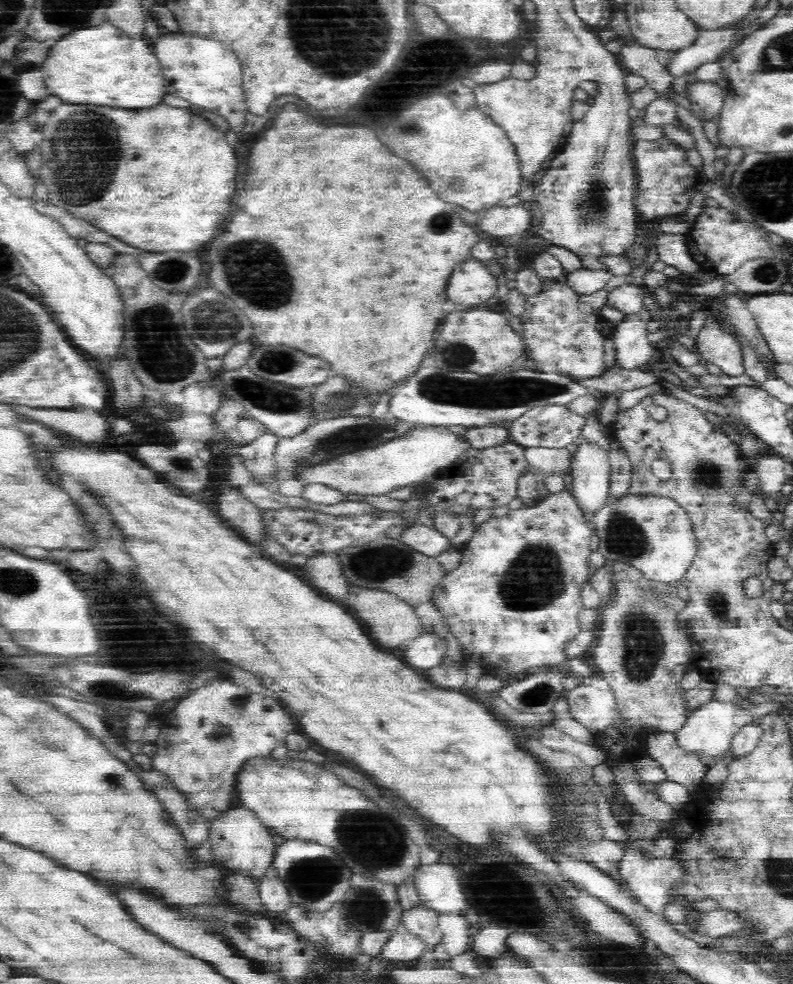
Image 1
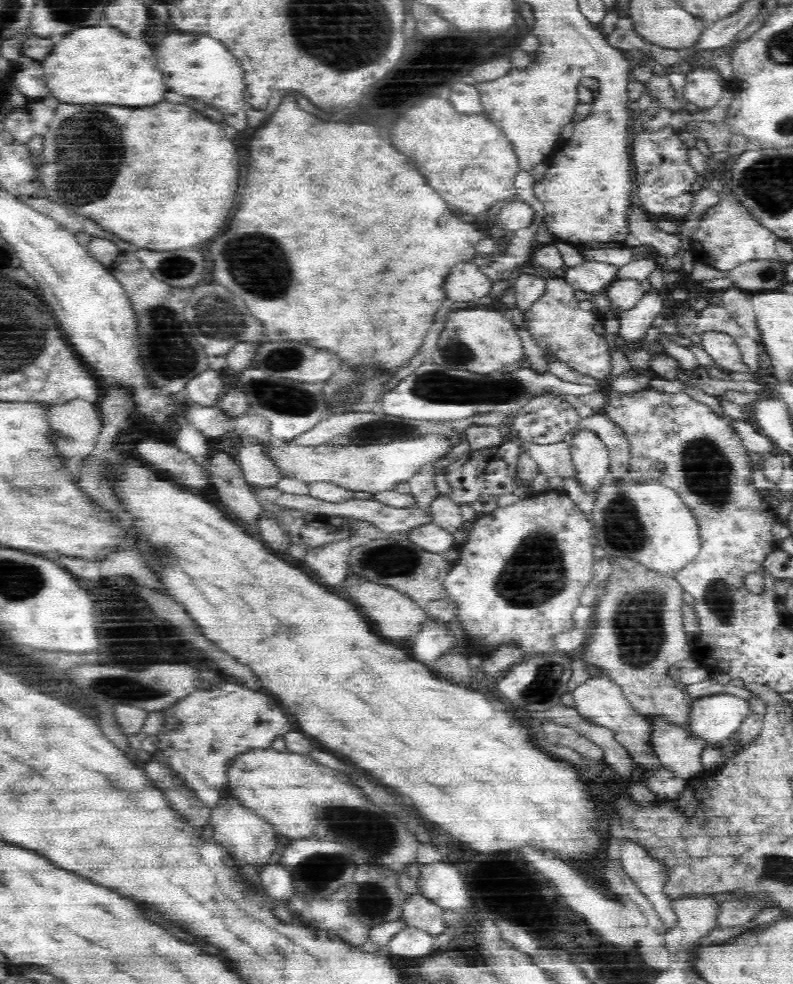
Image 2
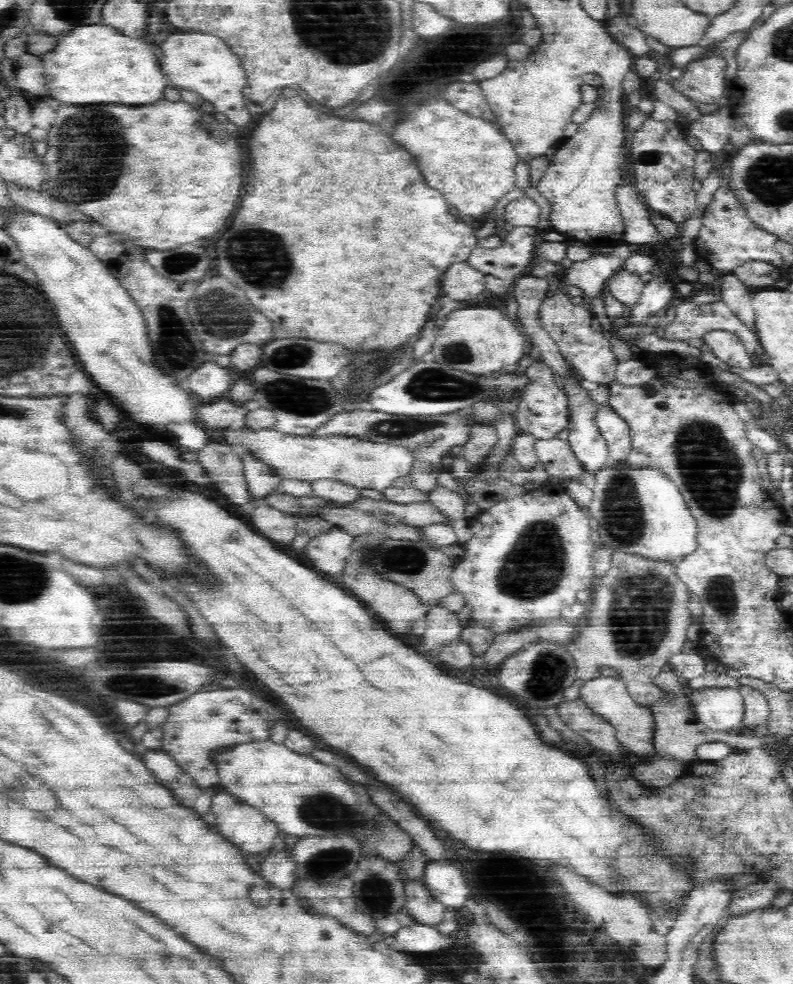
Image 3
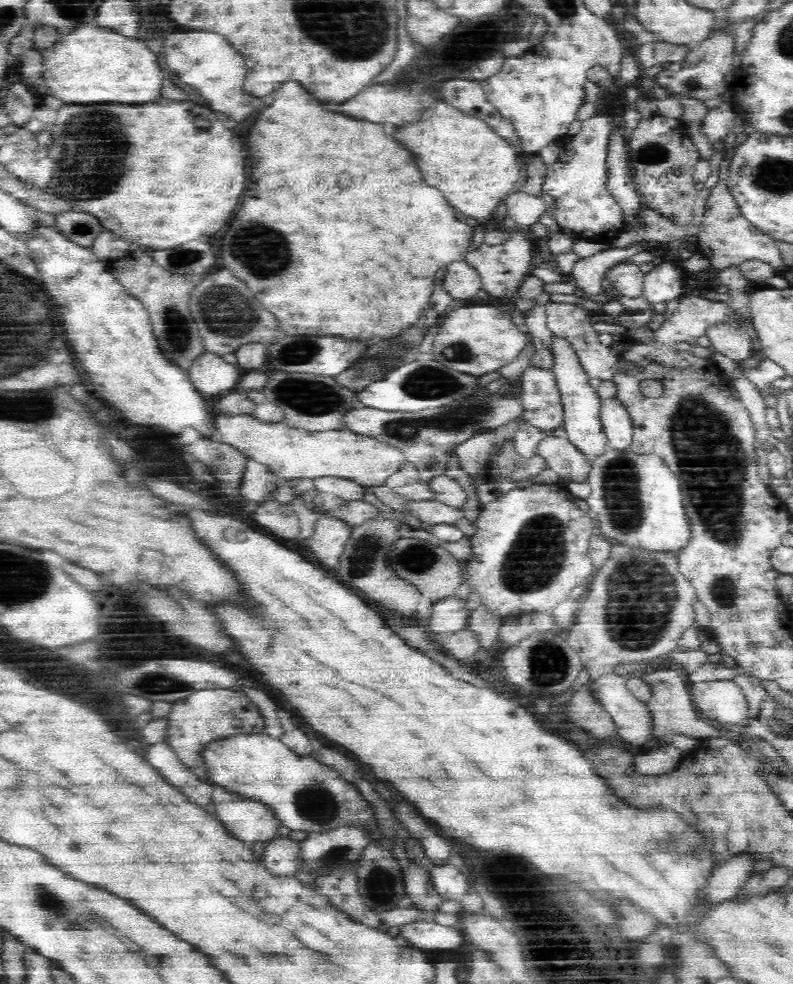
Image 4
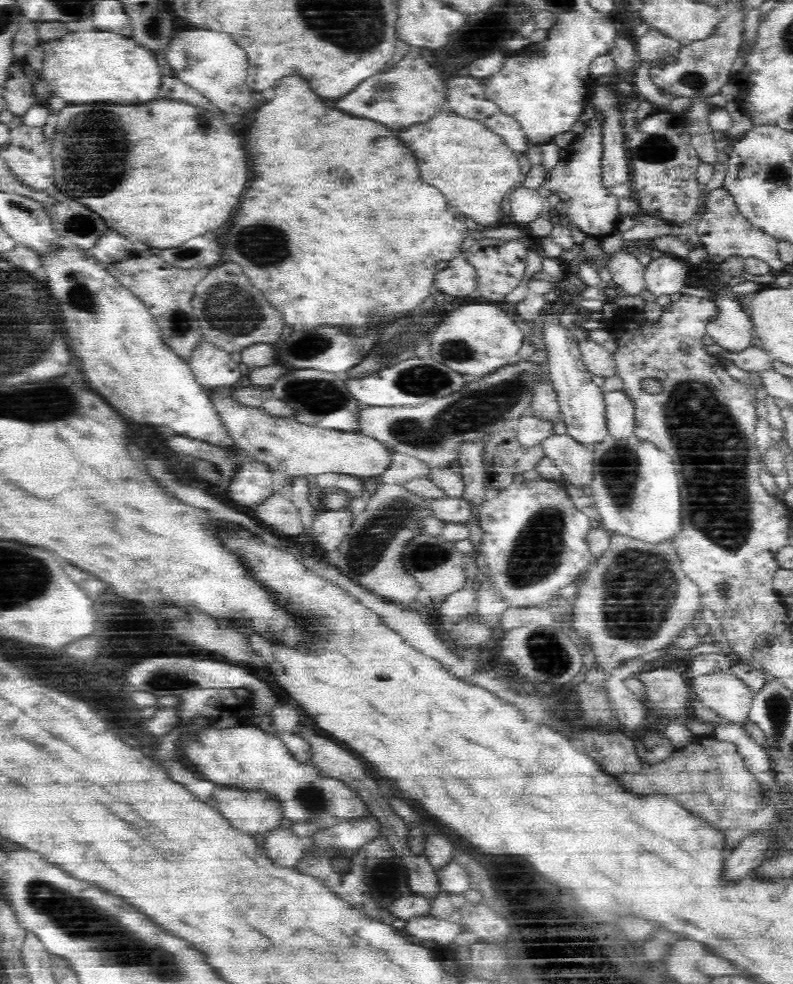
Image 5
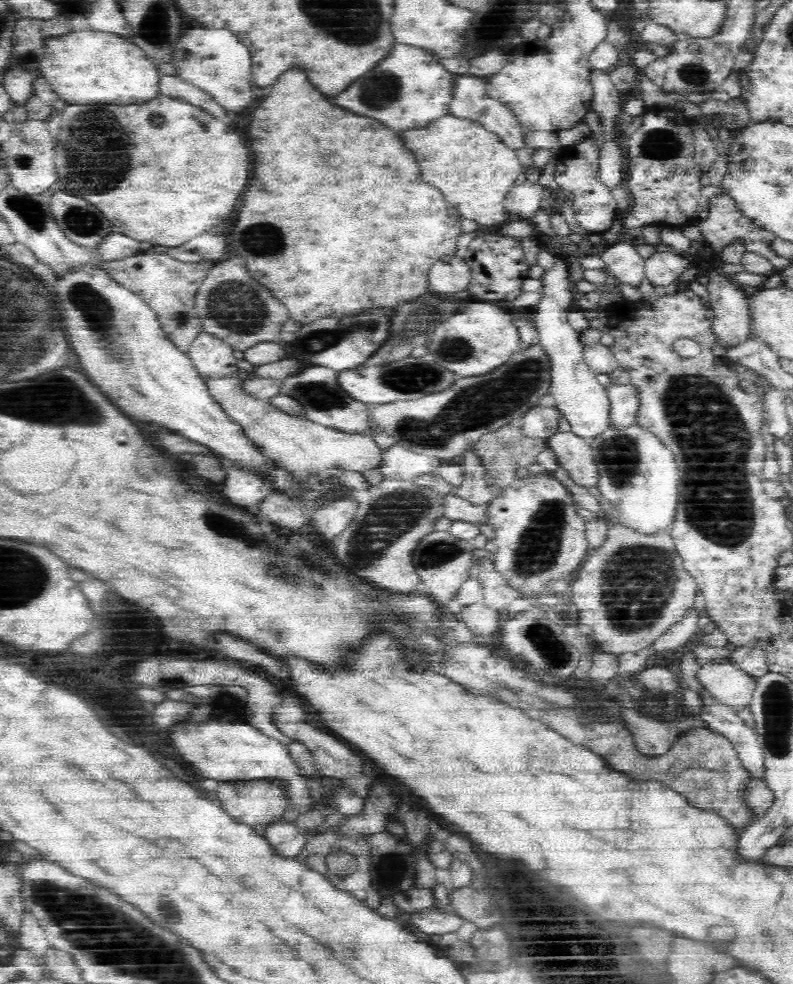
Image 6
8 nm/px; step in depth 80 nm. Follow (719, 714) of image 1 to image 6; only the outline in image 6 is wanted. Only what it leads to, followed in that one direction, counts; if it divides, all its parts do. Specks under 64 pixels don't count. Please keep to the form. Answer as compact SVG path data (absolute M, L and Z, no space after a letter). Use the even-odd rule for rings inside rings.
M727 657L726 659L713 659L702 664L698 679L702 681L702 684L712 696L715 696L724 704L733 706L738 712L750 706L759 678L740 669L740 667L736 666L736 663L732 662L730 657Z

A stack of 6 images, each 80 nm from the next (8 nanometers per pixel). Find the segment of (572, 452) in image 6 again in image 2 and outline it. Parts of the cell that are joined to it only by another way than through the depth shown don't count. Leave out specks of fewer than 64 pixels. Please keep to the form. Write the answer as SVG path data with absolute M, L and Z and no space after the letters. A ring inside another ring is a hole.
M569 443L529 444L530 456L538 463L539 472L549 477L574 478L578 471L573 463Z

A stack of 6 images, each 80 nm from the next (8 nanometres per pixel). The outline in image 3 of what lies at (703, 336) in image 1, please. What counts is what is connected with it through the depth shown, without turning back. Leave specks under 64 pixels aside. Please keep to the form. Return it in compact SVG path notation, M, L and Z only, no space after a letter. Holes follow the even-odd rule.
M717 329L707 332L704 336L705 348L716 357L731 366L750 368L756 362L744 341L735 333L726 329Z

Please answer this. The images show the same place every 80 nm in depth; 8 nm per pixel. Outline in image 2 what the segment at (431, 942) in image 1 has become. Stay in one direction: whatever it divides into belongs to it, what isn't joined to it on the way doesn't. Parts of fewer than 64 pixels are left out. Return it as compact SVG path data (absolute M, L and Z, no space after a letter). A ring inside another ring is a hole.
M419 890L407 894L403 904L403 918L407 924L427 930L434 936L447 928L443 921L445 912L446 910L442 905L426 898Z

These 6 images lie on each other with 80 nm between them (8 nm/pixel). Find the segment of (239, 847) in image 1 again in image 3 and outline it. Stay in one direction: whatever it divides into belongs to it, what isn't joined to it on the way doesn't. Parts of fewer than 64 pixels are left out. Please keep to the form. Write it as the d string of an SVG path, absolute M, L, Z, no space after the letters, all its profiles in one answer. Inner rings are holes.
M218 786L213 794L211 809L215 814L215 822L218 824L220 832L228 840L232 840L234 844L240 844L240 848L244 848L246 854L265 854L270 848L274 847L274 840L276 840L280 828L277 822L268 818L259 808L244 803Z

